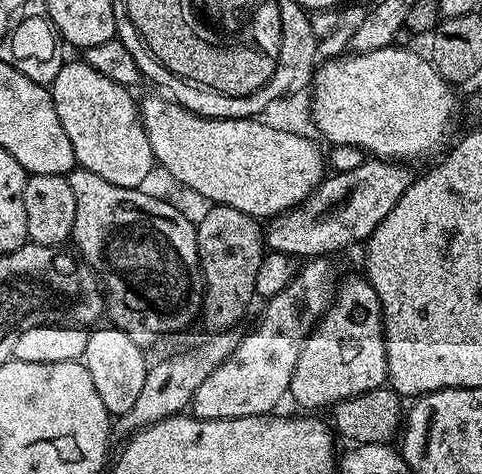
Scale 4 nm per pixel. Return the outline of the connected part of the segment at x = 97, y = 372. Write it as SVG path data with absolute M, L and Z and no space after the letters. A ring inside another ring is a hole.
M98 326L90 332L88 346L84 346L82 363L85 364L88 374L92 374L92 382L104 406L111 417L117 418L125 414L136 403L140 390L143 389L148 361L143 345L137 344L132 337L124 334L124 330L113 326Z

